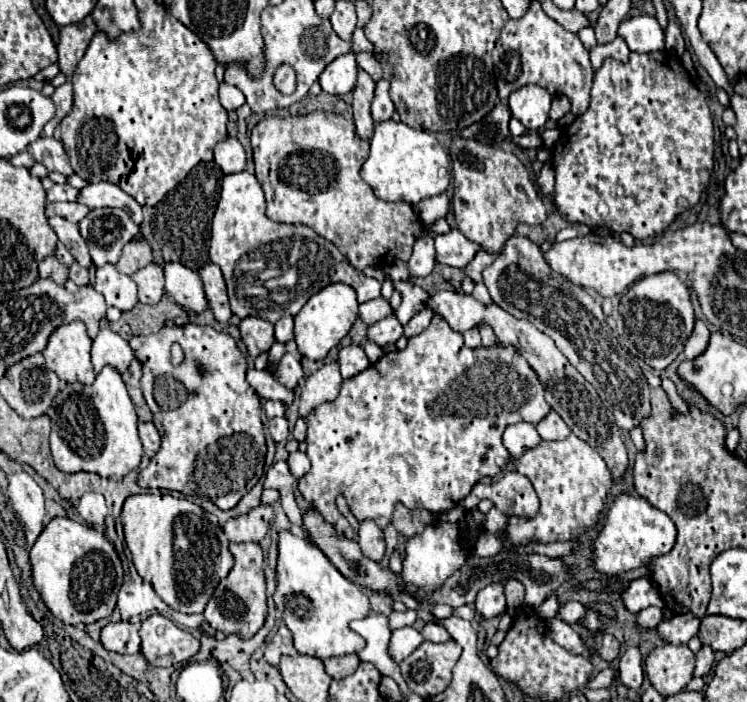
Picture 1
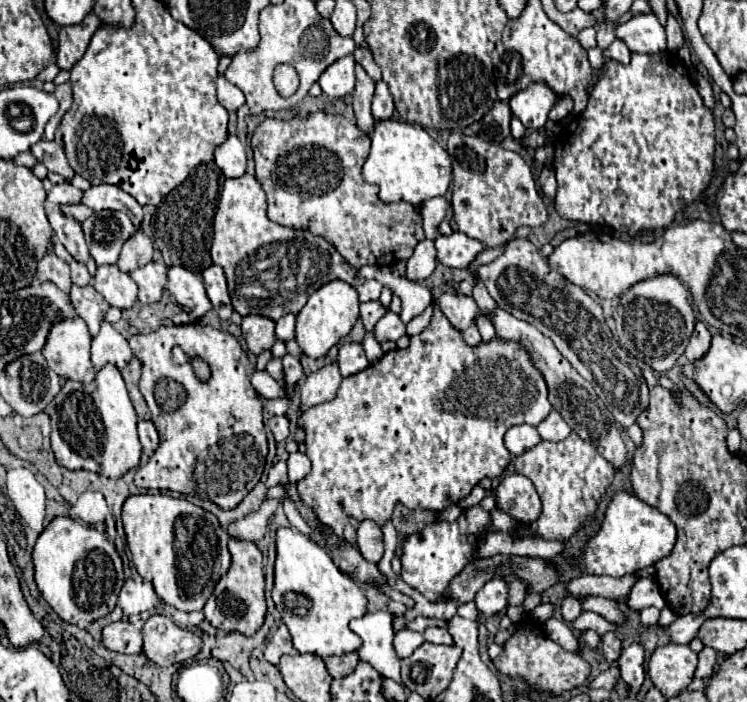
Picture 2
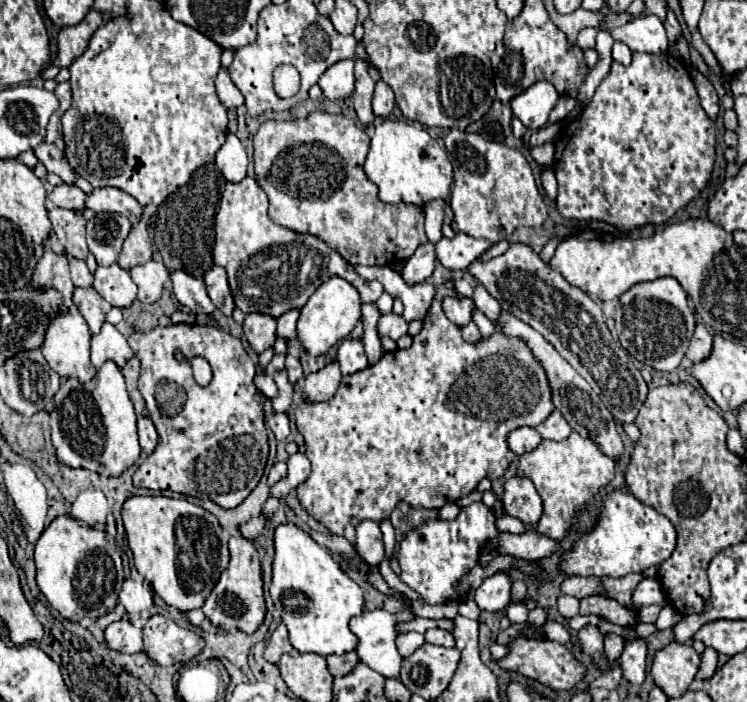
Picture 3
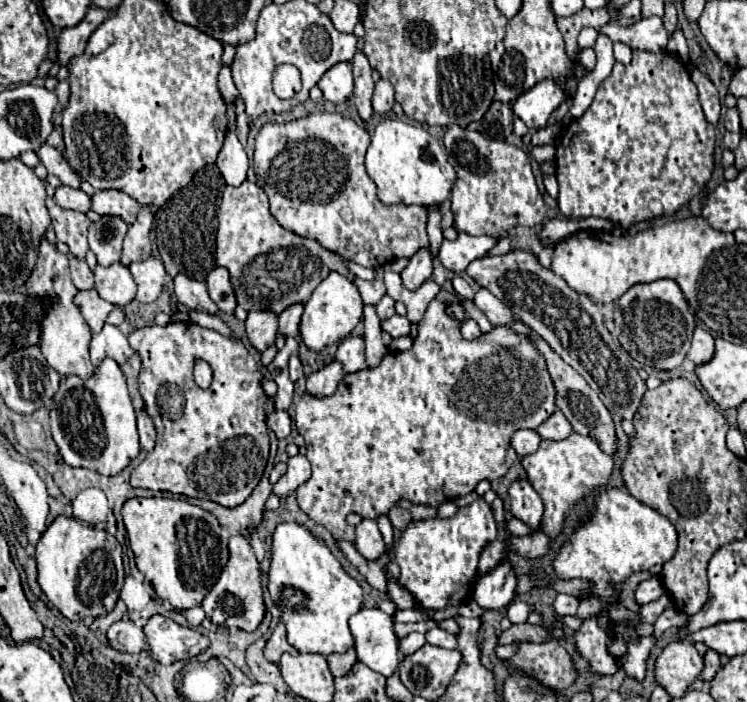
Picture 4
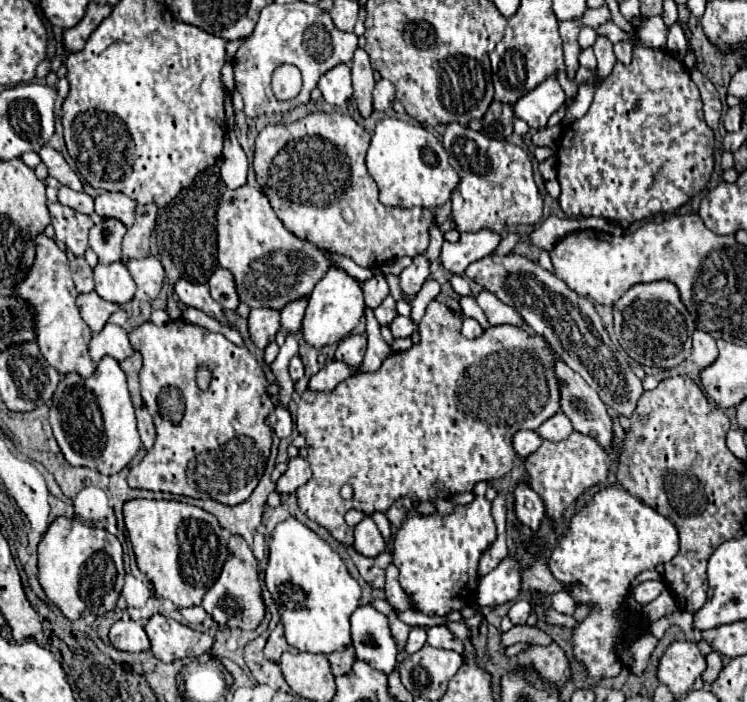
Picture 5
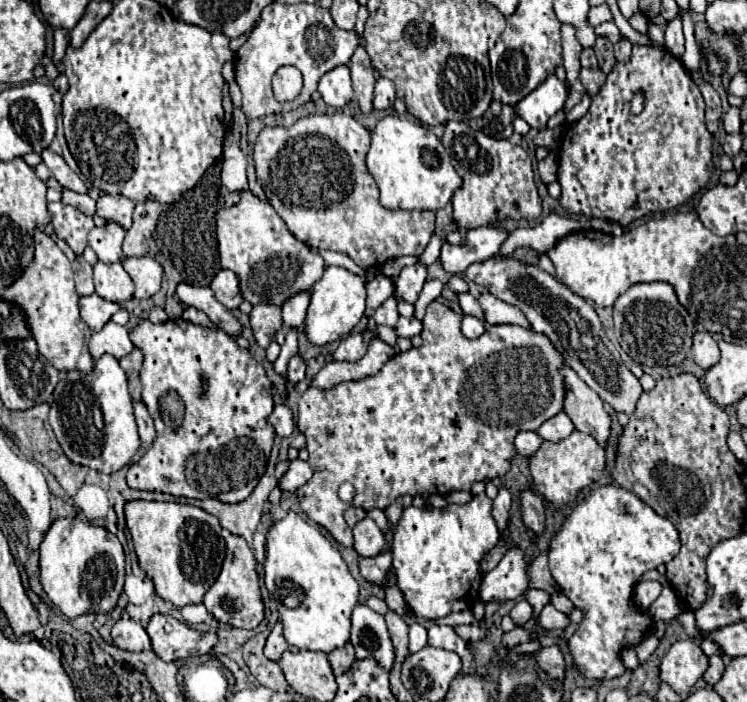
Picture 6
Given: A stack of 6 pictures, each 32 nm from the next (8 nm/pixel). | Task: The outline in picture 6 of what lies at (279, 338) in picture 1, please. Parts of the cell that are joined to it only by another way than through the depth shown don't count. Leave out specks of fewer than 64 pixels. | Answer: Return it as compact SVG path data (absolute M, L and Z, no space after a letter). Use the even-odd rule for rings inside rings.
M300 292L296 296L292 296L292 300L286 300L282 306L282 322L286 328L298 330L304 324L306 318L306 308L310 302L310 294L308 292Z

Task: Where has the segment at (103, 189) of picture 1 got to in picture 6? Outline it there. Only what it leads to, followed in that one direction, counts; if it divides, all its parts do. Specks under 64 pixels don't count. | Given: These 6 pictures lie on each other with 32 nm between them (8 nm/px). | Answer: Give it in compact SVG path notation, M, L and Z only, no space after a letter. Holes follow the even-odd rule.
M102 194L96 200L96 214L104 220L116 220L128 230L132 226L134 202L122 194Z

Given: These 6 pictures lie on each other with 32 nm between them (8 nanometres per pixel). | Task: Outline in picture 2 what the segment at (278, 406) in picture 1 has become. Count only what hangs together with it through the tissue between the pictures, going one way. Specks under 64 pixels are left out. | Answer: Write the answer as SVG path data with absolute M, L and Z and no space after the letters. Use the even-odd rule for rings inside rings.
M288 398L269 400L267 404L268 414L270 414L270 416L282 416L282 414L286 414L288 406L290 406L290 400L288 400Z

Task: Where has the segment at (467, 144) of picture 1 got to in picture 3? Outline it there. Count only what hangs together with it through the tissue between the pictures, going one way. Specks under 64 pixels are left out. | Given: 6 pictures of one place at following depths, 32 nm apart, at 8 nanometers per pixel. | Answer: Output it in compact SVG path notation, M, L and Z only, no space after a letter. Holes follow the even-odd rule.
M452 128L446 136L446 150L454 166L452 210L460 232L472 238L484 238L490 244L508 240L518 226L542 226L548 208L536 188L526 158L500 142L488 142L480 134L466 134Z

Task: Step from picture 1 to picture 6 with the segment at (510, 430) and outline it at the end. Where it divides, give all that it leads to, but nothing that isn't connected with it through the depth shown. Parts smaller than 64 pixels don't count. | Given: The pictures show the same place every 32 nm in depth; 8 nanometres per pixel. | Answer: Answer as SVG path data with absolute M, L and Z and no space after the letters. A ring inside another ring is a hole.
M518 432L516 438L514 438L514 446L516 446L516 452L520 456L532 456L542 444L542 438L536 434L536 432Z

